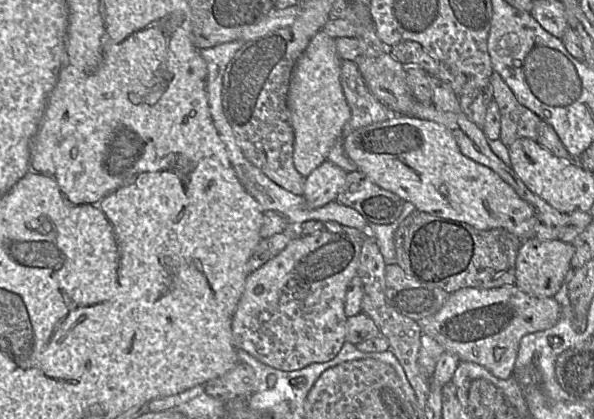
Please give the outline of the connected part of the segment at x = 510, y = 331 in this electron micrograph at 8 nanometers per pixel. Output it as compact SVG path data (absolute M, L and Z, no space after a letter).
M506 285L490 289L459 289L451 293L436 313L420 323L423 333L460 361L477 363L495 376L508 379L513 375L522 337L552 327L560 316L561 307L553 297L534 297L515 285Z

